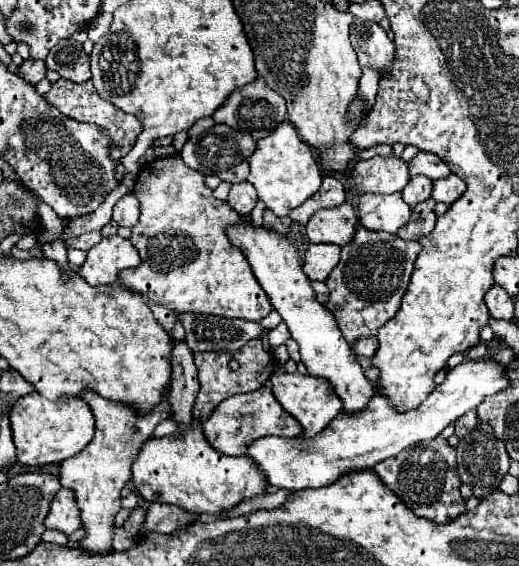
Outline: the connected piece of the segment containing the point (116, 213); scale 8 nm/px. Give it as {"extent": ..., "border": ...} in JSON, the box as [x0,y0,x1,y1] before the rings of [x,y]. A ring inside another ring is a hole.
{"extent":[113,194,139,228],"border":[[[133,194],[123,196],[115,206],[113,206],[113,222],[119,226],[131,228],[139,218],[139,200]]]}

